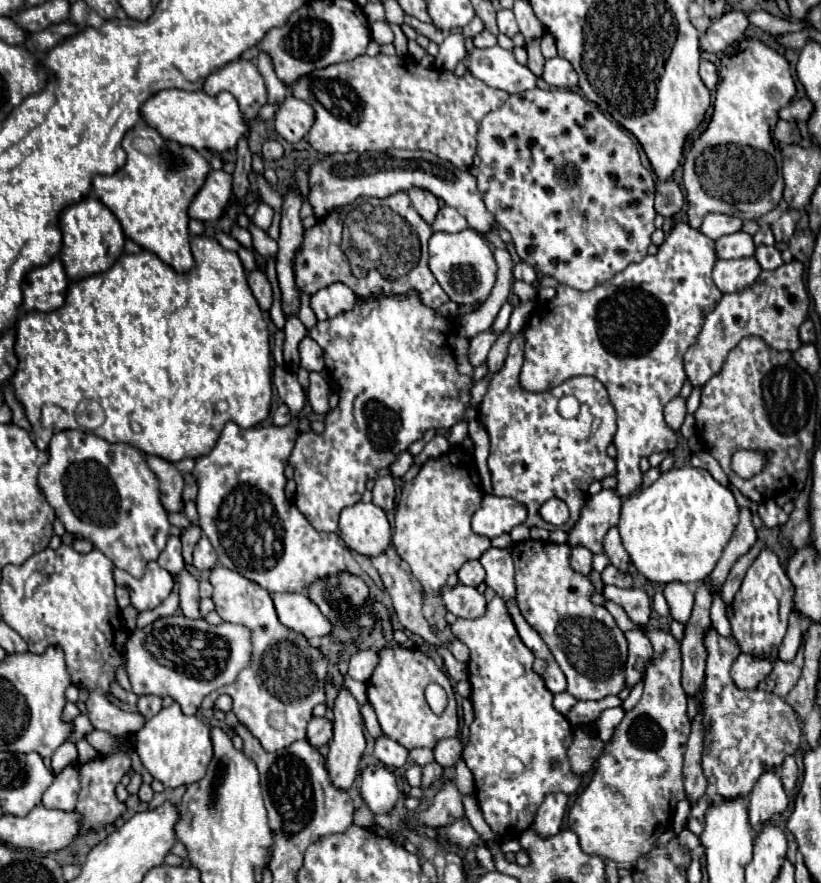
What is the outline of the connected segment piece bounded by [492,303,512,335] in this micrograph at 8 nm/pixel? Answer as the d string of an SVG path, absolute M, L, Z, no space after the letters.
M504 303L502 305L502 309L500 309L500 313L498 313L498 317L496 317L496 321L494 321L494 329L496 329L496 333L500 335L502 331L506 331L506 327L508 327L508 319L510 319L510 313L512 313L512 305L510 303Z

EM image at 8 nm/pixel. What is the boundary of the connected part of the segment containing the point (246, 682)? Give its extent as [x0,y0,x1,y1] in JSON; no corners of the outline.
[202,565,328,753]

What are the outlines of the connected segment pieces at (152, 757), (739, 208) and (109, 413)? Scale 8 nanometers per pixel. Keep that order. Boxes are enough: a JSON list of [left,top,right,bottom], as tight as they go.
[[132,703,212,787],[684,39,796,229],[12,235,272,461]]

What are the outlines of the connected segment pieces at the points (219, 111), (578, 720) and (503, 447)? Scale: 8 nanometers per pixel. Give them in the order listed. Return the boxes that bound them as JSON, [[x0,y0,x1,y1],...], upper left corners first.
[[140,89,248,151],[567,695,622,726],[478,335,616,531]]

